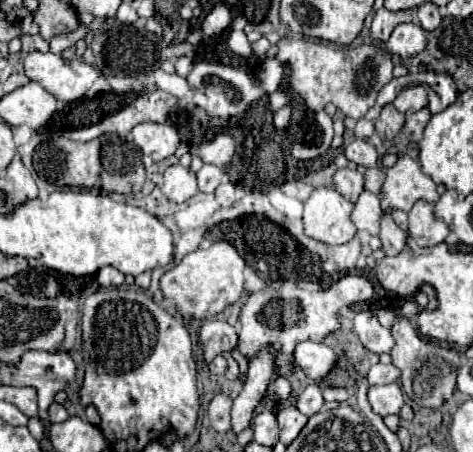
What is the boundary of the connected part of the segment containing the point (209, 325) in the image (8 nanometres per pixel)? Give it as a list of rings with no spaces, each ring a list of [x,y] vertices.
[[[206,320],[200,328],[200,344],[204,352],[204,360],[212,360],[222,352],[230,352],[238,344],[236,330],[222,320]]]

